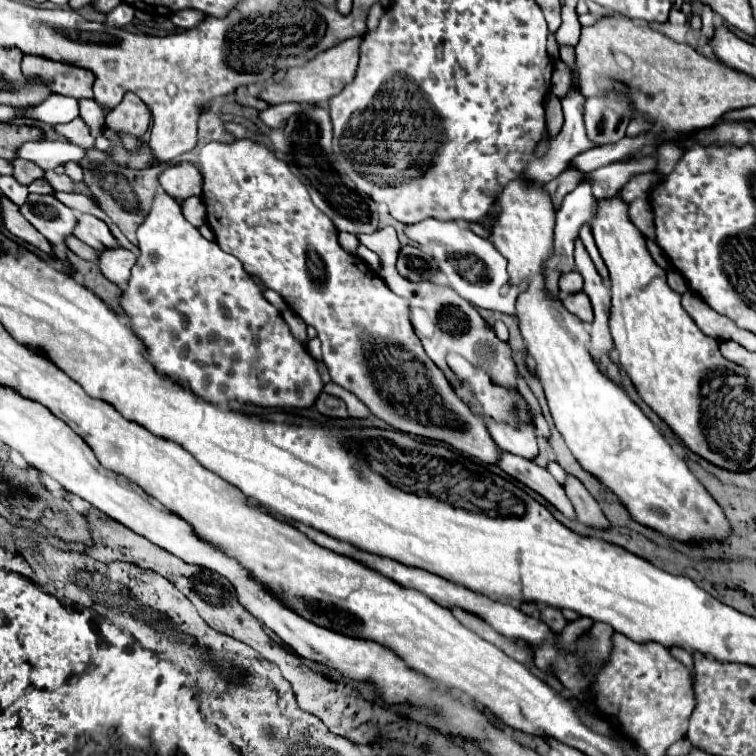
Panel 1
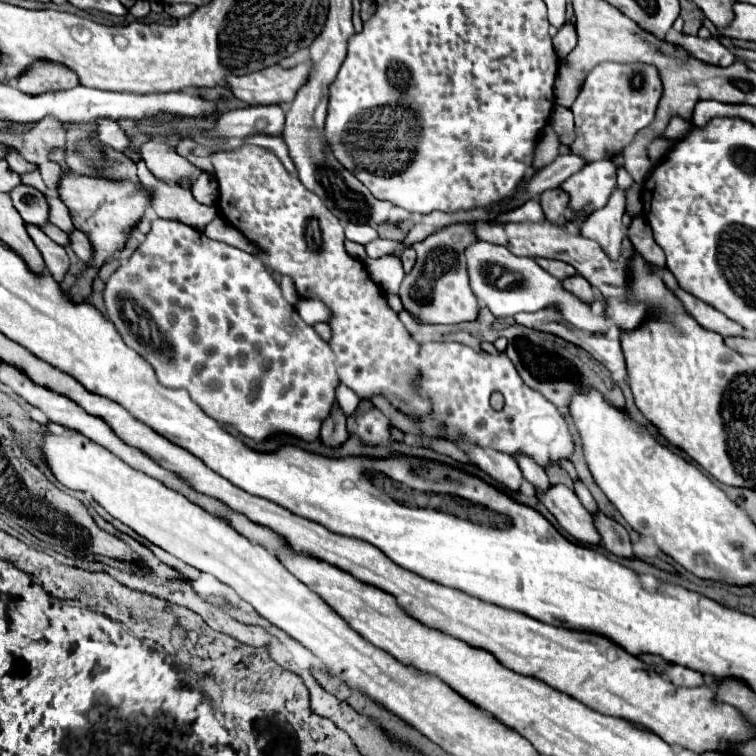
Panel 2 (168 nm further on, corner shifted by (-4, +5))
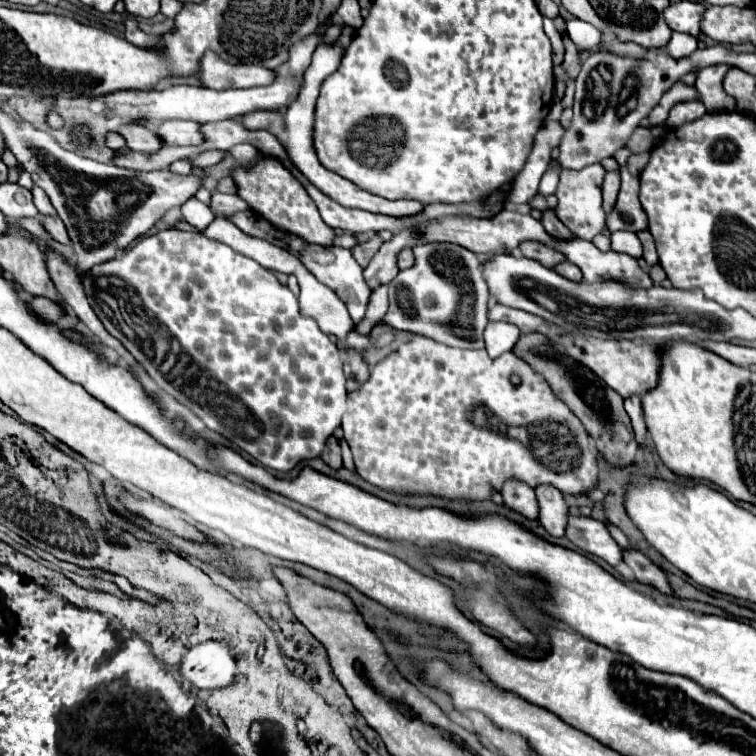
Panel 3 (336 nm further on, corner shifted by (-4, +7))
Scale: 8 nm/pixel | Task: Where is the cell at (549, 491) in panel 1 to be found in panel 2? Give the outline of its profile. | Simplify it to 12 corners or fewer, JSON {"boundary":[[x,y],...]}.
{"boundary":[[550,484],[538,500],[578,542],[596,546],[590,512],[564,484]]}

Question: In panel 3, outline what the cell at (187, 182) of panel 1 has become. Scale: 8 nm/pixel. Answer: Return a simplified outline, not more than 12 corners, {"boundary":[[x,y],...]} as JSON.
{"boundary":[[128,122],[116,132],[130,150],[162,148],[156,134],[142,124]]}

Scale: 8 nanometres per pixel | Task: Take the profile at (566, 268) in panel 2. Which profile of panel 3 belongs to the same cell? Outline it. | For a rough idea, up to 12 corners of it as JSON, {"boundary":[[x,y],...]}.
{"boundary":[[522,242],[522,256],[554,268],[566,258],[542,242]]}

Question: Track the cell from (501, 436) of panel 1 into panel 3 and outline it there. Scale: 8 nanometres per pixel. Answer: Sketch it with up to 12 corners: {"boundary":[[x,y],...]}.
{"boundary":[[538,486],[540,522],[564,536],[568,504],[552,486]]}

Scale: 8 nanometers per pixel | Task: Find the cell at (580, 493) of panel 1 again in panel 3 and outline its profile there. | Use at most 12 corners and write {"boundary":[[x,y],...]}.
{"boundary":[[624,550],[640,584],[674,596],[666,572],[642,552]]}

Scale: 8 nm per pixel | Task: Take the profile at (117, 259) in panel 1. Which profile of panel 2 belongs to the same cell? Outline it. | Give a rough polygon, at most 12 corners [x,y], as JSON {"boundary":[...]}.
{"boundary":[[80,230],[70,234],[72,250],[88,264],[94,260],[94,248]]}

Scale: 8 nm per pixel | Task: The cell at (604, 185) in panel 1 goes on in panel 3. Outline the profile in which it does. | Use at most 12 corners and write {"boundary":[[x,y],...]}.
{"boundary":[[600,164],[562,170],[556,216],[576,238],[602,232]]}

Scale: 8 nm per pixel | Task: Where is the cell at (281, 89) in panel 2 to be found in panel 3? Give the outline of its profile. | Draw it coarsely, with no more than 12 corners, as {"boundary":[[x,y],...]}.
{"boundary":[[208,50],[196,72],[210,90],[266,86],[274,72]]}

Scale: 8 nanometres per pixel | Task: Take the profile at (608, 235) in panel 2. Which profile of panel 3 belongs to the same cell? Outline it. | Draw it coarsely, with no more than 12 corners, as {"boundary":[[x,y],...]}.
{"boundary":[[606,172],[602,182],[604,210],[614,206],[620,172]]}

